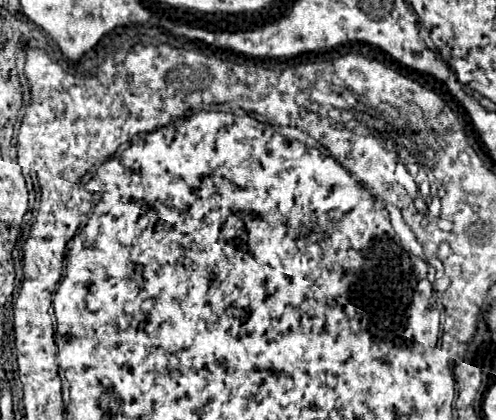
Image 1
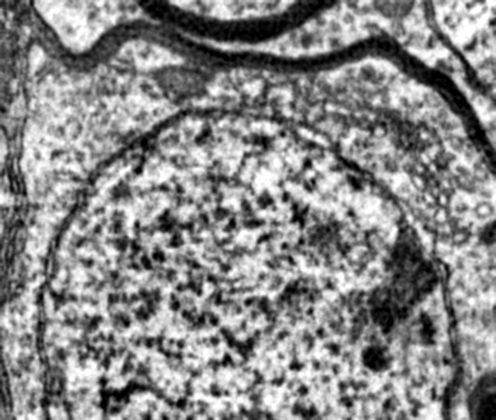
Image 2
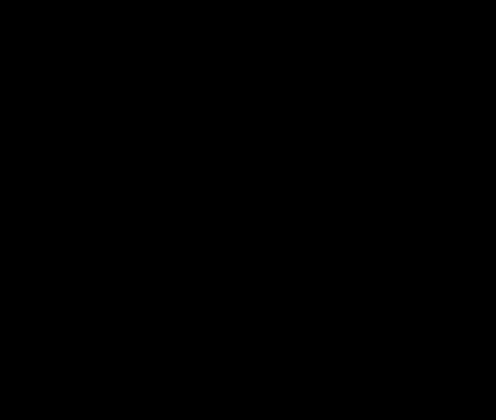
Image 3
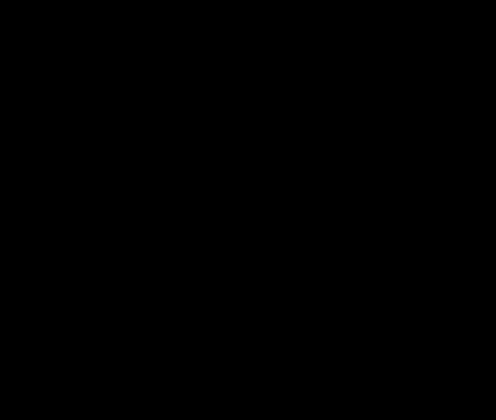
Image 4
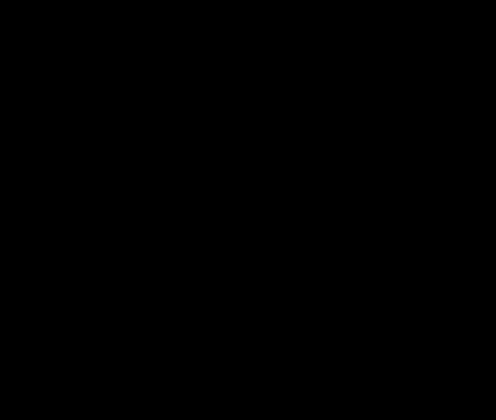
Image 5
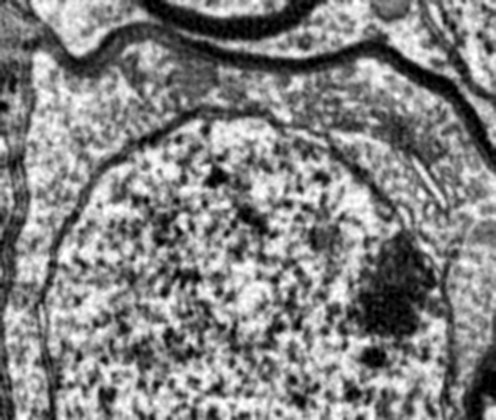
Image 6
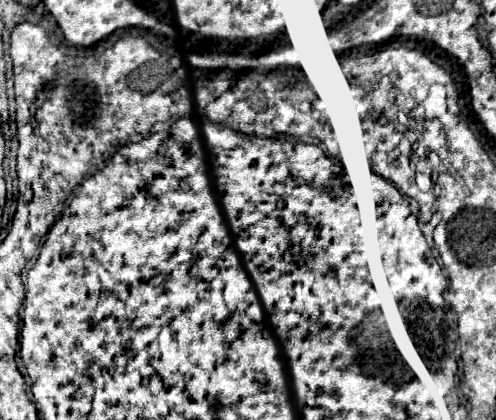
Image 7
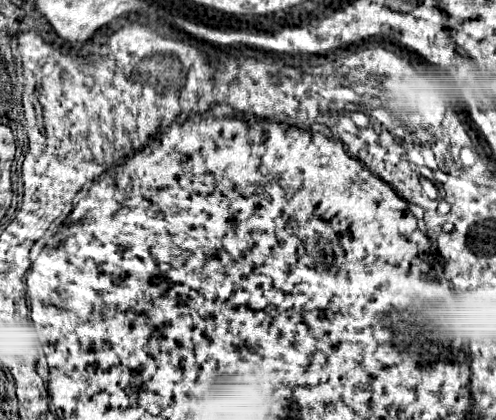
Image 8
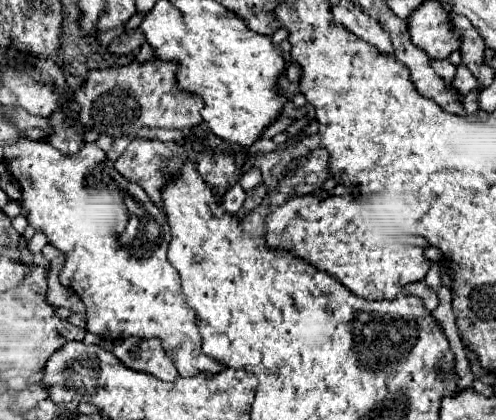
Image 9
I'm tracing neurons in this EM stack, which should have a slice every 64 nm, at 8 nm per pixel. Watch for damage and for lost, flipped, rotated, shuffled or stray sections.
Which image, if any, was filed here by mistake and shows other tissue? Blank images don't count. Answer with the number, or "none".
9

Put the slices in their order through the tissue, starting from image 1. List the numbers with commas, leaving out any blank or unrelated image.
1, 6, 2, 8, 7

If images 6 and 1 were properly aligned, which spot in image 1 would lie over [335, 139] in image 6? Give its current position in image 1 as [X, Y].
[326, 135]

